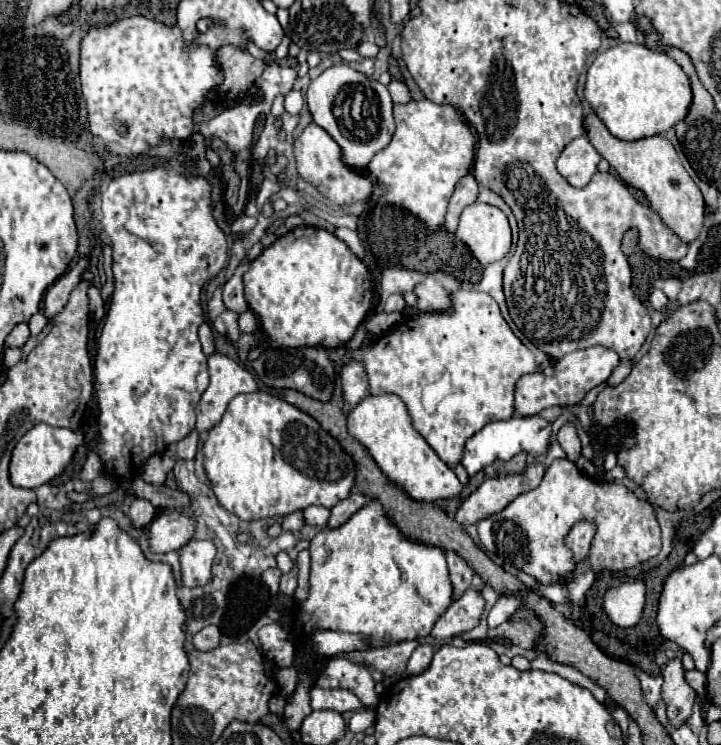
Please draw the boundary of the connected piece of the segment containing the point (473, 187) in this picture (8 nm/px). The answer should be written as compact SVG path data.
M473 174L463 176L455 188L455 194L449 200L449 210L447 210L447 218L445 218L445 228L449 232L457 230L457 222L459 222L463 208L473 204L477 200L477 194L479 194L479 184L473 178Z

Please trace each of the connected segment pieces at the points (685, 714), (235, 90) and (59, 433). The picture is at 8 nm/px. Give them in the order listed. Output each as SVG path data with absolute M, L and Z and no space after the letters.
M675 658L671 660L665 670L663 670L663 688L661 688L661 698L667 706L667 718L669 722L679 728L683 726L689 716L691 716L691 708L693 708L693 700L695 700L695 692L693 688L685 682L683 676L683 666L681 660Z
M221 46L215 56L223 72L223 82L215 88L217 100L235 98L239 92L245 92L267 68L265 62L253 58L251 54L235 46Z
M35 424L23 438L17 442L11 454L9 476L13 486L21 488L39 488L41 484L57 478L65 466L71 462L75 448L81 444L81 430L71 428L53 428L49 424Z

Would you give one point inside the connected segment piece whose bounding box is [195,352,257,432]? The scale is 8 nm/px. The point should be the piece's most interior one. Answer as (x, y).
(228, 378)

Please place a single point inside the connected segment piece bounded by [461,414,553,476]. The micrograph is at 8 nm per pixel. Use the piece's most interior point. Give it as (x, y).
(500, 440)

